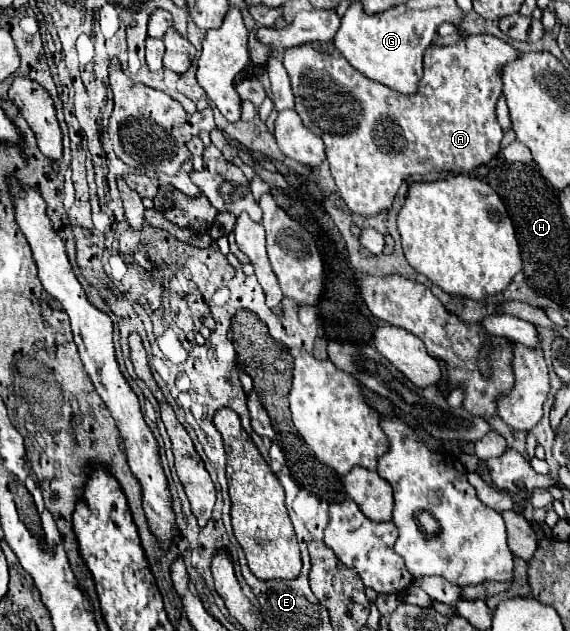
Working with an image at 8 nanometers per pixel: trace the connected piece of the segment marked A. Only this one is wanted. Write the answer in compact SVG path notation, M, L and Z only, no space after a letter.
M488 34L466 36L450 46L428 46L424 52L424 76L420 88L410 96L368 80L364 74L354 72L344 58L322 54L312 44L288 48L284 52L284 68L296 96L298 116L304 126L326 144L330 172L340 196L352 212L372 216L392 206L406 176L442 170L472 170L490 162L500 152L502 126L496 120L496 100L502 94L500 76L504 66L518 56L520 52L514 46Z

